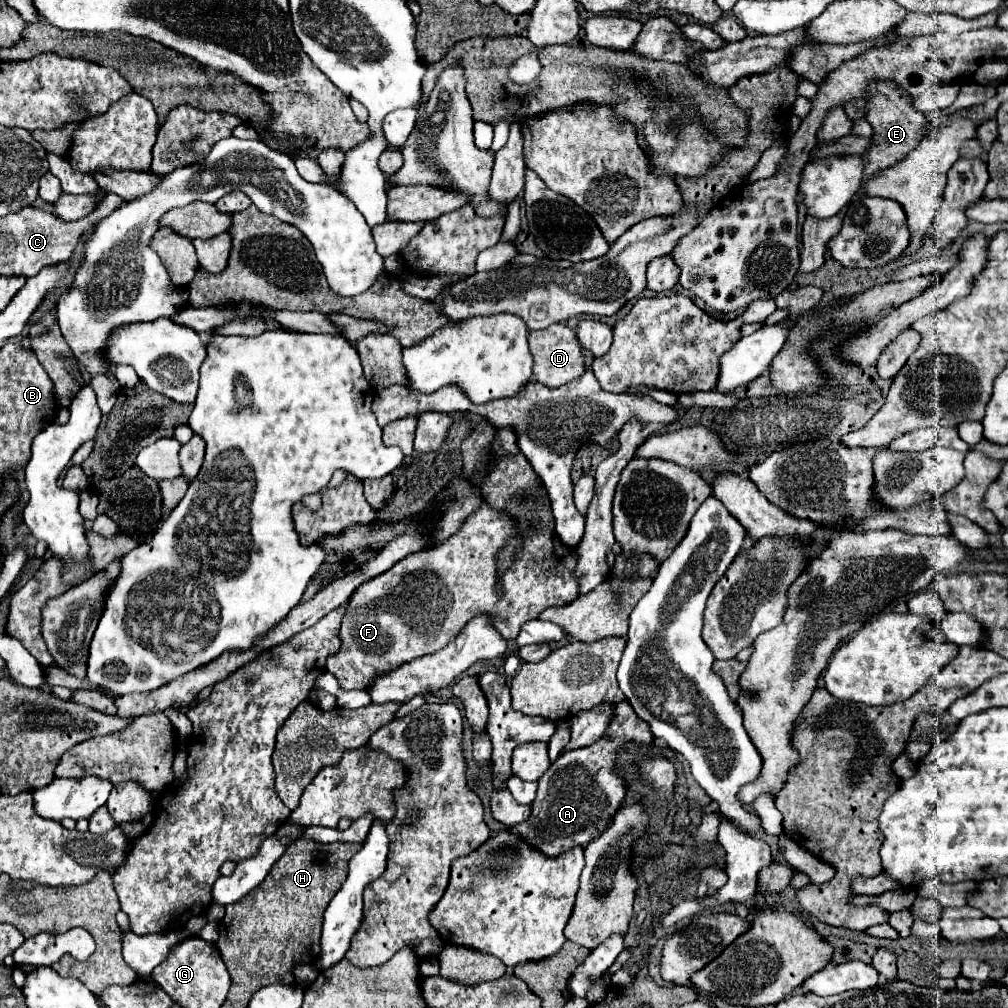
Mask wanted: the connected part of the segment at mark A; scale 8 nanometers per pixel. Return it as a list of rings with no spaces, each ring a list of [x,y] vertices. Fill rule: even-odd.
[[[623,700],[615,704],[611,736],[603,736],[591,746],[563,752],[541,776],[537,798],[531,804],[531,816],[511,830],[549,856],[567,852],[573,846],[589,844],[607,828],[625,798],[623,780],[615,774],[615,752],[631,740],[651,744],[653,734],[649,724],[645,724],[645,720],[641,720]]]

